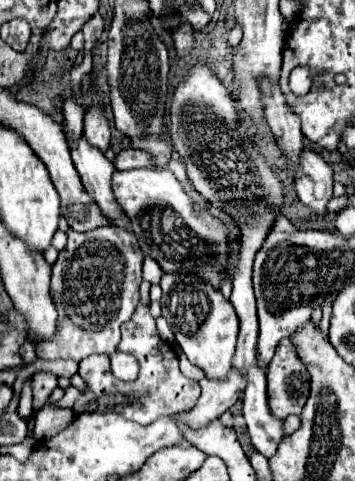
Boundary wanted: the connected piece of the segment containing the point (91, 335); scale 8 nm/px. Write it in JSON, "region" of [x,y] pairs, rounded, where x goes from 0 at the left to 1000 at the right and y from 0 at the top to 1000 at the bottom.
{"region":[[[282,470],[248,482],[192,478],[186,486],[192,486],[192,507],[169,524],[158,549],[146,553],[146,590],[141,590],[141,611],[163,644],[163,682],[146,707],[101,719],[101,736],[107,744],[141,744],[141,748],[163,744],[231,748],[270,732],[315,736],[327,728],[327,715],[338,711],[338,674],[377,653],[377,640],[394,624],[389,595],[400,586],[406,528],[372,482],[338,482],[332,474],[315,470]]]}

